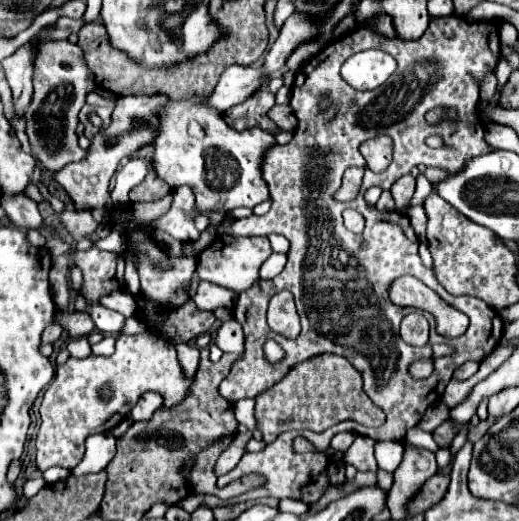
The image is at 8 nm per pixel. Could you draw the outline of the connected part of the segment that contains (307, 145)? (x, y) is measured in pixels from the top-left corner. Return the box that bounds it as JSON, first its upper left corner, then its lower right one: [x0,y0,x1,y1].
[217,18,503,504]

